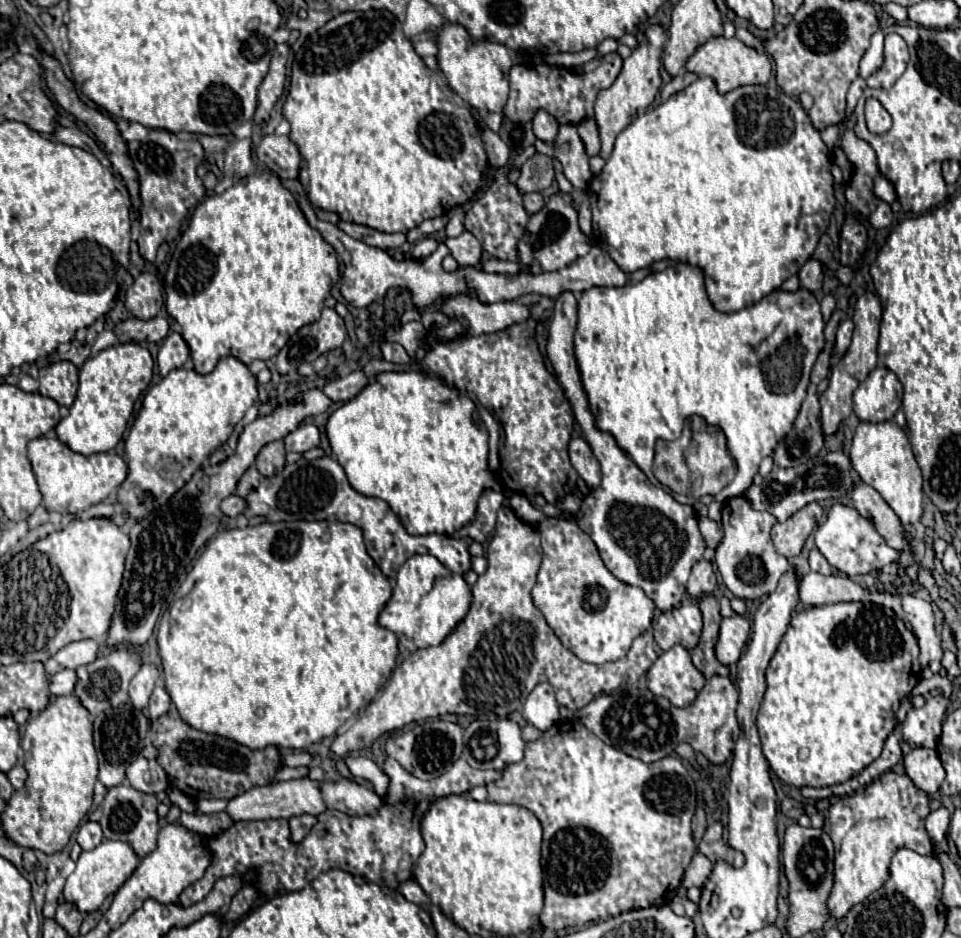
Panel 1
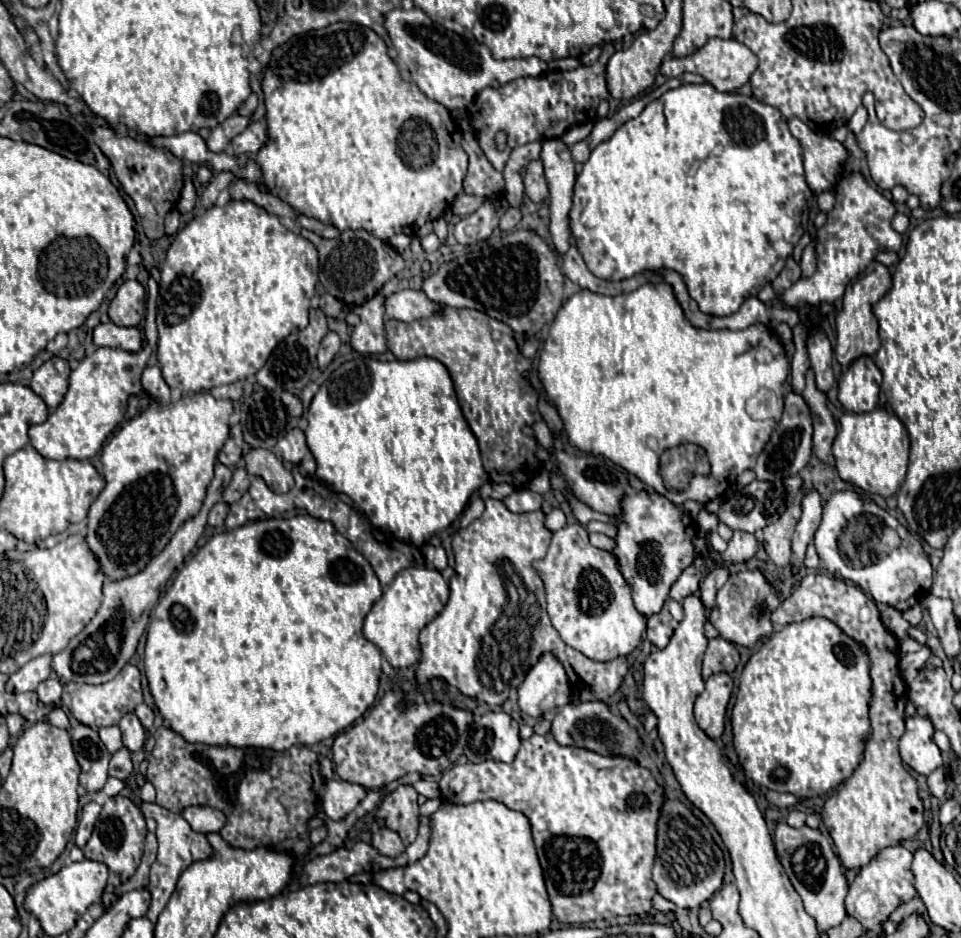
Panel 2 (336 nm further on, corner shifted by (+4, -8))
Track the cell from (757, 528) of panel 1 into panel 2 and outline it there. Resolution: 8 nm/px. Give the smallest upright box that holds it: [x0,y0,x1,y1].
[712,531,756,563]

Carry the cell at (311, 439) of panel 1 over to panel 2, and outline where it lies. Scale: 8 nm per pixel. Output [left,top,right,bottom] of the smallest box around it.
[276,429,309,464]

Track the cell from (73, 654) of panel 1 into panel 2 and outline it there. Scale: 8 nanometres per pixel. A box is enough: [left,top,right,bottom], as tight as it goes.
[6,655,52,693]

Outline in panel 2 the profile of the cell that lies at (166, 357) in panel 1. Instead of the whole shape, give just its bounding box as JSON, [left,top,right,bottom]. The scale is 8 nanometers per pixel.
[142,367,170,405]

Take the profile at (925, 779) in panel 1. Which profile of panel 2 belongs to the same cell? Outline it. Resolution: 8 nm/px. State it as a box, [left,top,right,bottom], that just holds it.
[900,717,944,775]

